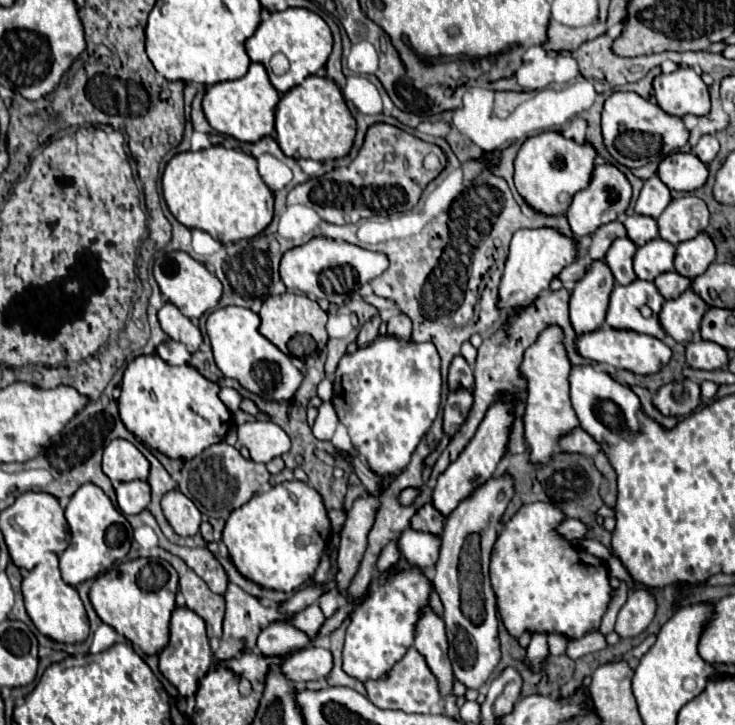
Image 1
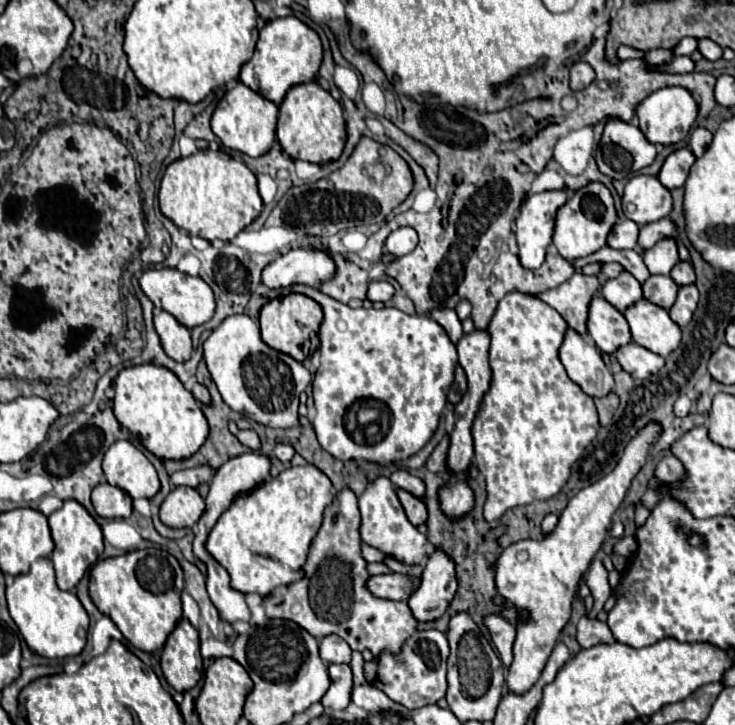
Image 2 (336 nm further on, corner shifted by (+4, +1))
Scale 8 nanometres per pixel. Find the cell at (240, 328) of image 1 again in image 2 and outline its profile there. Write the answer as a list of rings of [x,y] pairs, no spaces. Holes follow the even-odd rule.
[[[248,315],[226,317],[204,341],[204,361],[224,403],[268,427],[298,427],[298,395],[310,383],[310,371],[286,353],[274,351],[260,339],[258,321]]]

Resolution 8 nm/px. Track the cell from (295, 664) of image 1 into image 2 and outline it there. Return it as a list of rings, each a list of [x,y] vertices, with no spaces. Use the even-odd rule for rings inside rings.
[[[328,665],[328,675],[330,675],[330,687],[326,695],[322,697],[324,707],[332,709],[346,709],[350,703],[350,691],[352,691],[352,671],[350,665]]]

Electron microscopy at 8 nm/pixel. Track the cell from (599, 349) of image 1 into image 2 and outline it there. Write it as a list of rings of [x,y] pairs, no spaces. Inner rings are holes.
[[[632,341],[628,345],[618,347],[614,357],[622,365],[622,369],[636,379],[646,379],[646,377],[658,373],[664,365],[664,359],[660,355],[656,355]]]

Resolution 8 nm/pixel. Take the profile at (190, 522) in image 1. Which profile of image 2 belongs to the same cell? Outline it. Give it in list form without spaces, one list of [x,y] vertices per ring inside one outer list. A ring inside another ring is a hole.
[[[176,487],[160,507],[160,521],[172,529],[192,527],[204,513],[204,499],[192,487]]]

